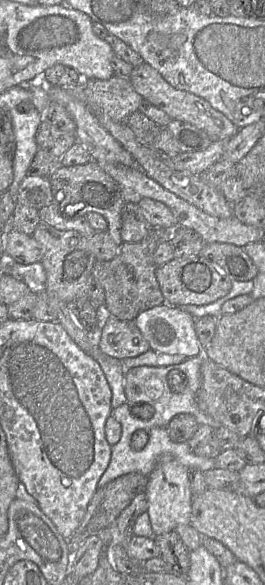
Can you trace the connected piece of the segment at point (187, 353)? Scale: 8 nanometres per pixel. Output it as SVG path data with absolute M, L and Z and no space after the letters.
M161 304L141 312L133 321L151 350L188 358L203 354L195 320L177 307Z

